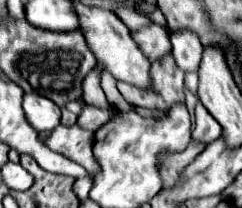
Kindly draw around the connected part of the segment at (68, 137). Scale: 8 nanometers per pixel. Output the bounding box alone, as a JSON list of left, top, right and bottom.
[44,125,98,175]

